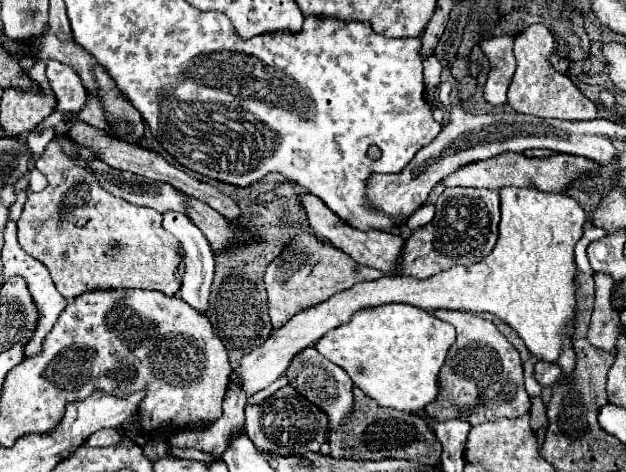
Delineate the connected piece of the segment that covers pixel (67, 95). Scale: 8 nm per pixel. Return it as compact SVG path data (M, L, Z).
M46 61L46 77L56 93L58 105L50 117L46 117L40 127L56 127L62 125L62 115L70 111L78 111L82 103L86 103L86 89L78 79L76 71L60 61Z

